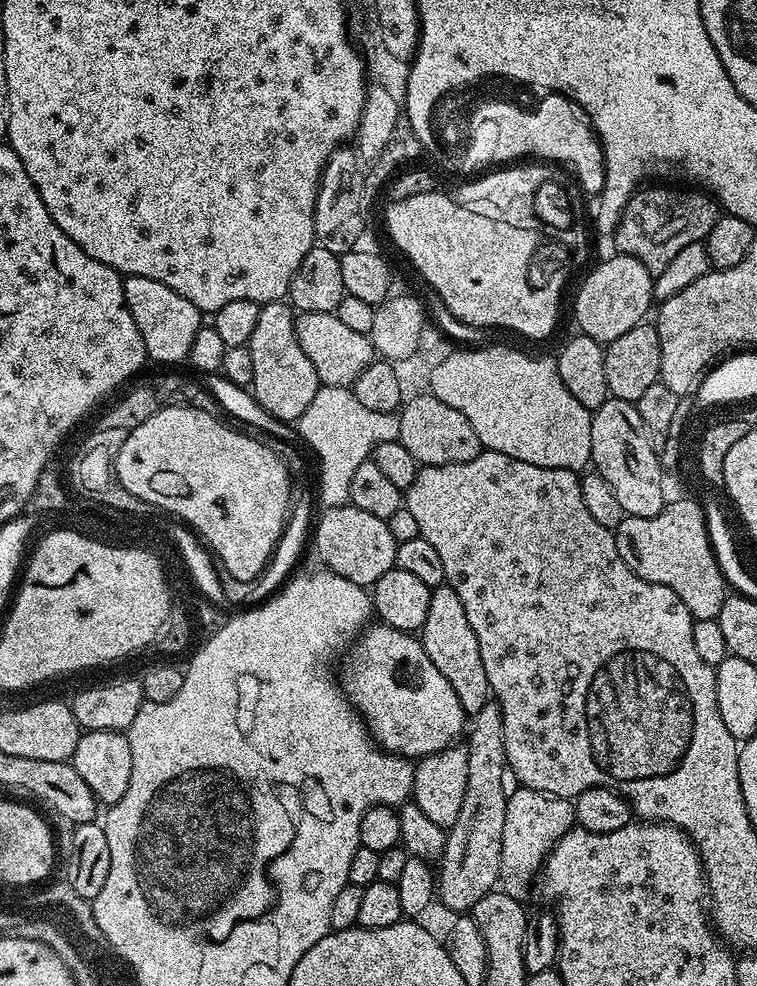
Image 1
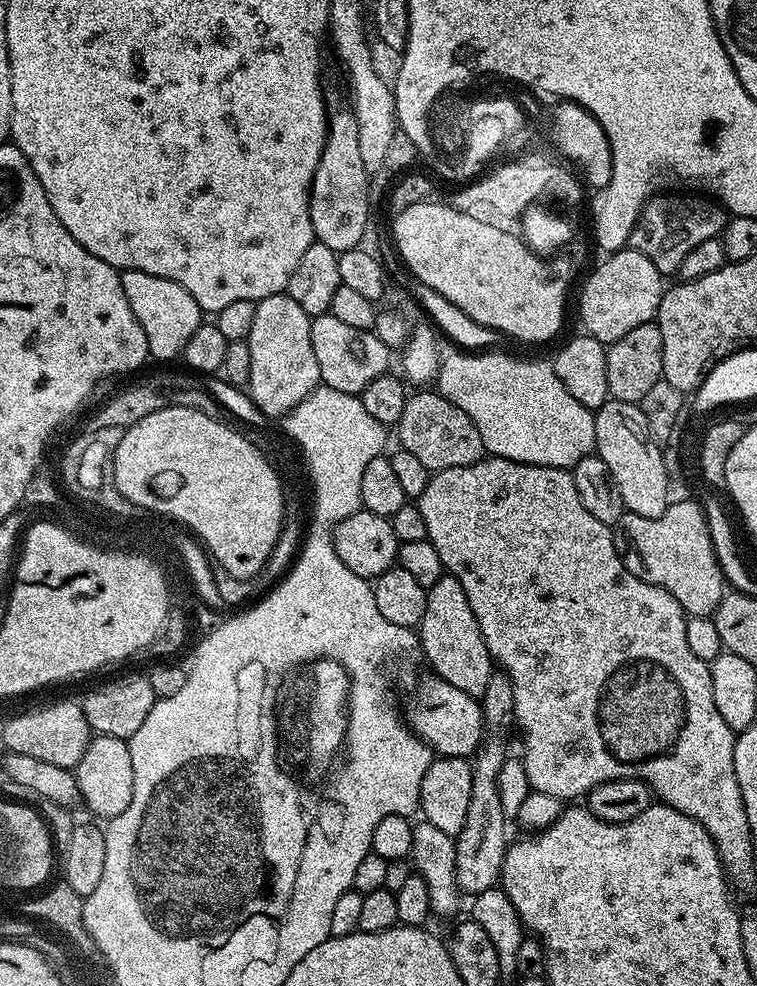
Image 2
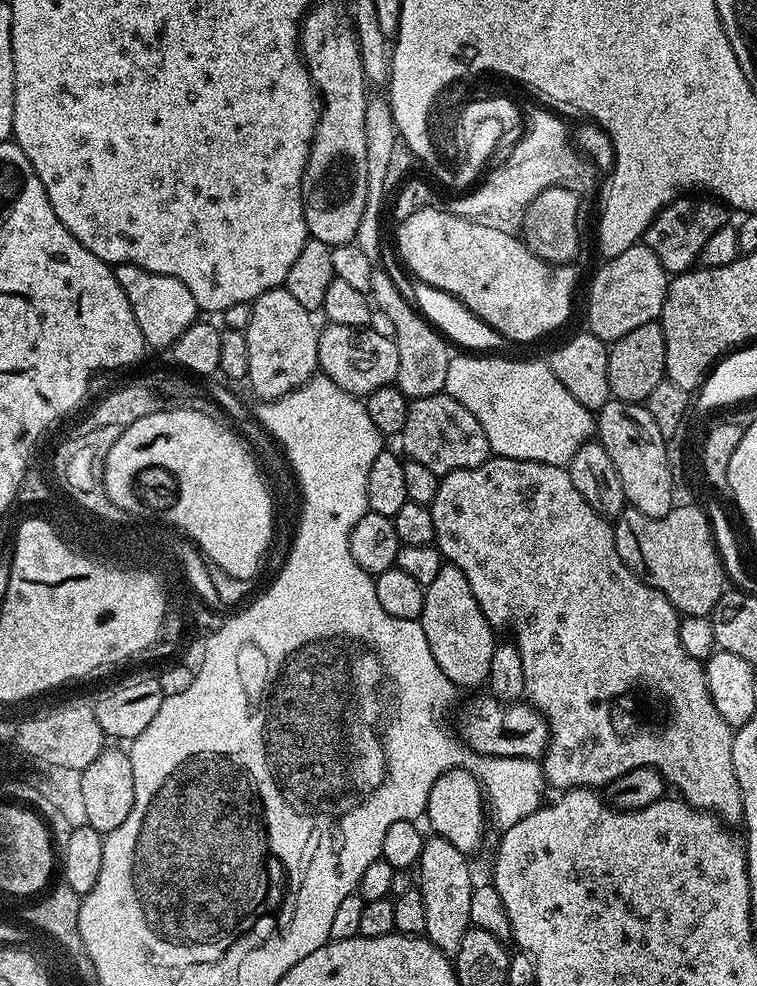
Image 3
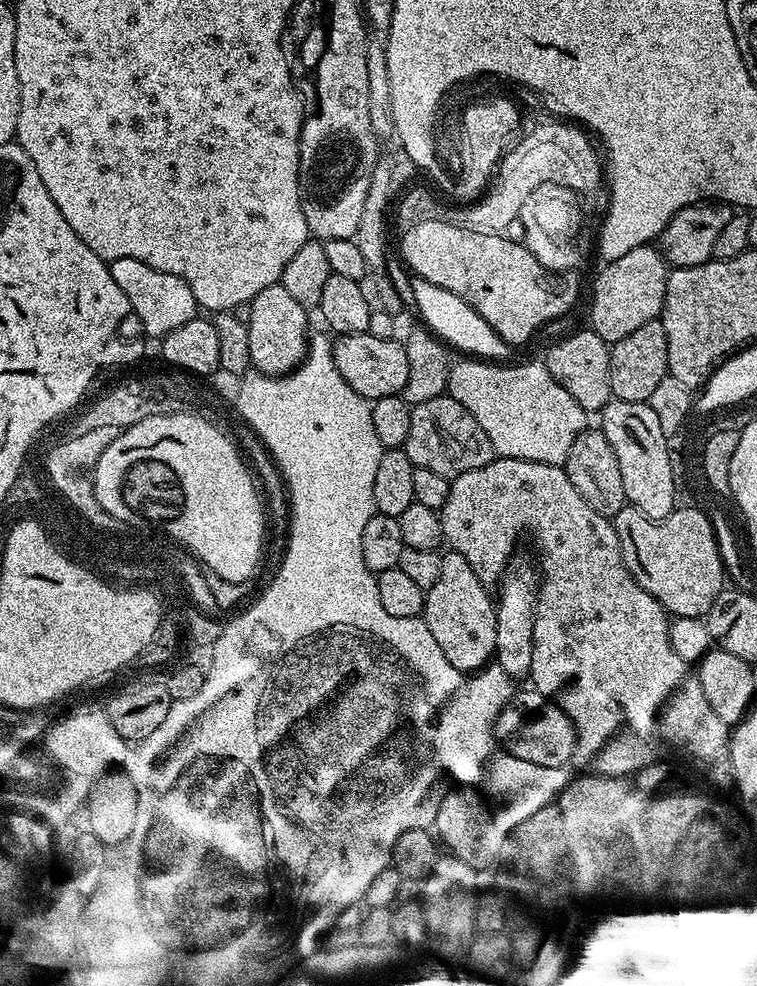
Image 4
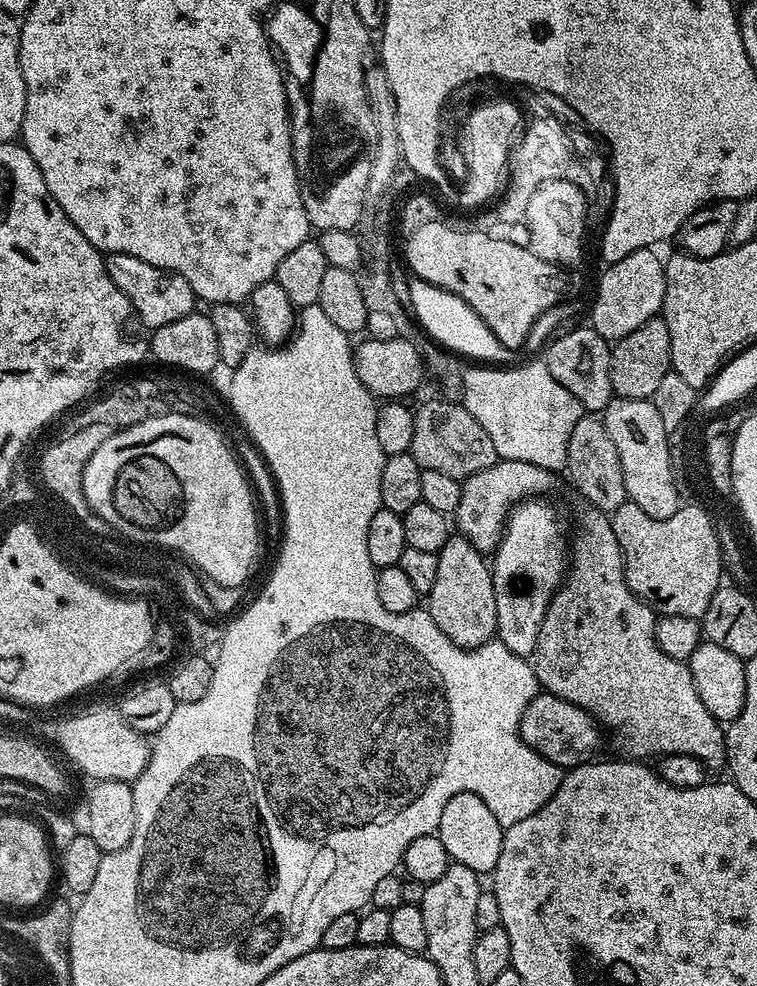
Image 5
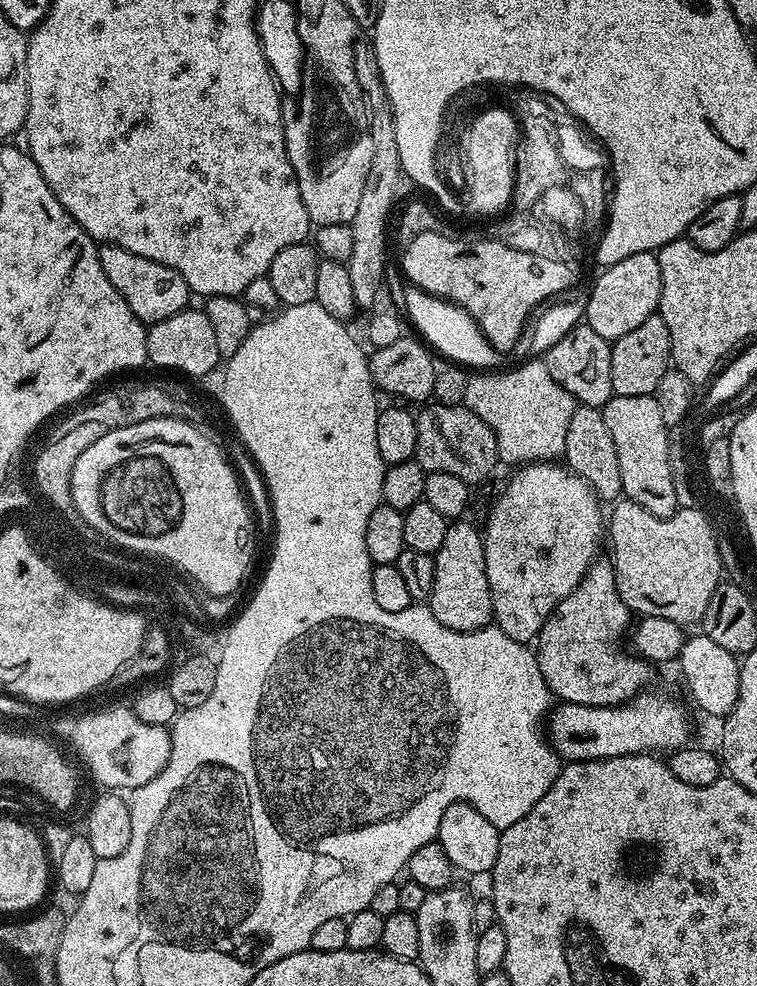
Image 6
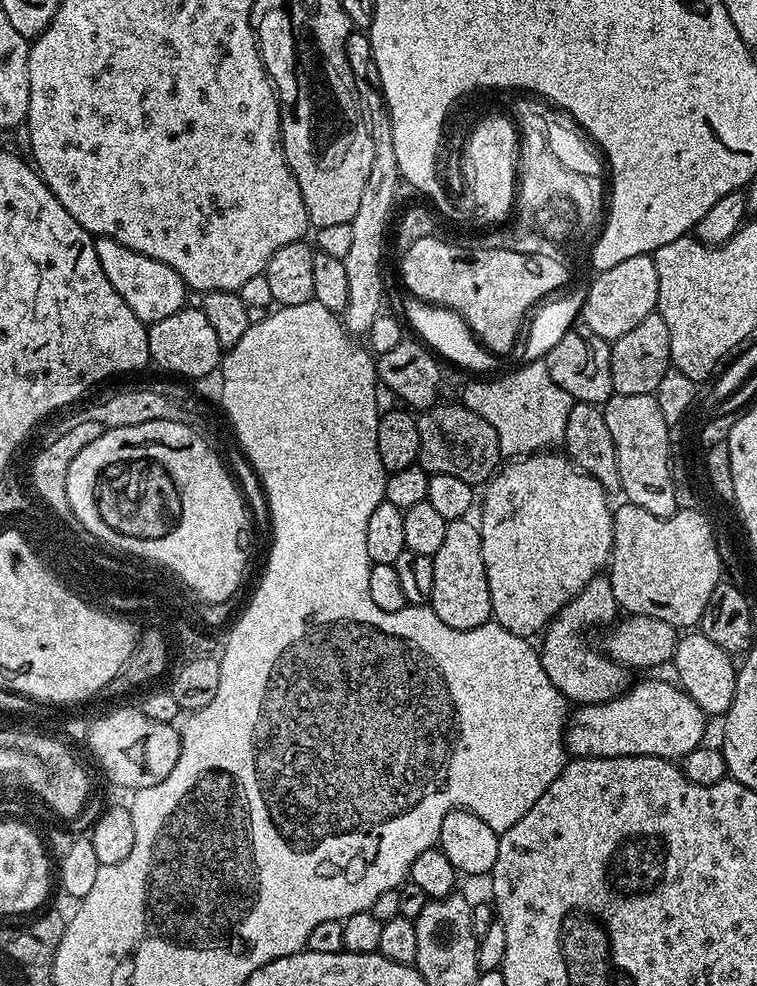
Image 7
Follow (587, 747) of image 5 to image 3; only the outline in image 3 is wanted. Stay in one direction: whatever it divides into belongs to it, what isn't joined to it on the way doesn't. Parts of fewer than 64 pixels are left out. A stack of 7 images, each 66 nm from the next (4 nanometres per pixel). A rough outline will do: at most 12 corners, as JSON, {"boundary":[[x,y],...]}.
{"boundary":[[487,698],[458,727],[473,753],[540,760],[548,719]]}

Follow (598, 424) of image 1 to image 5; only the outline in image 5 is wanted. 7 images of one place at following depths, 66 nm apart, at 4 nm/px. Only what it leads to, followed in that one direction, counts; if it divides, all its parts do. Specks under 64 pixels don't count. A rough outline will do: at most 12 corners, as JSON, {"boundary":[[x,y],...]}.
{"boundary":[[614,398],[602,419],[626,494],[650,518],[682,507],[668,432],[651,400]]}

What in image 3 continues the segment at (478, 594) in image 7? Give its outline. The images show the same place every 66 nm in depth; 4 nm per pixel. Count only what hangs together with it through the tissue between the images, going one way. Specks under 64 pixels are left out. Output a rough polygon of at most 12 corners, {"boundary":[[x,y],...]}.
{"boundary":[[458,566],[425,588],[434,662],[464,690],[487,681],[497,633]]}

